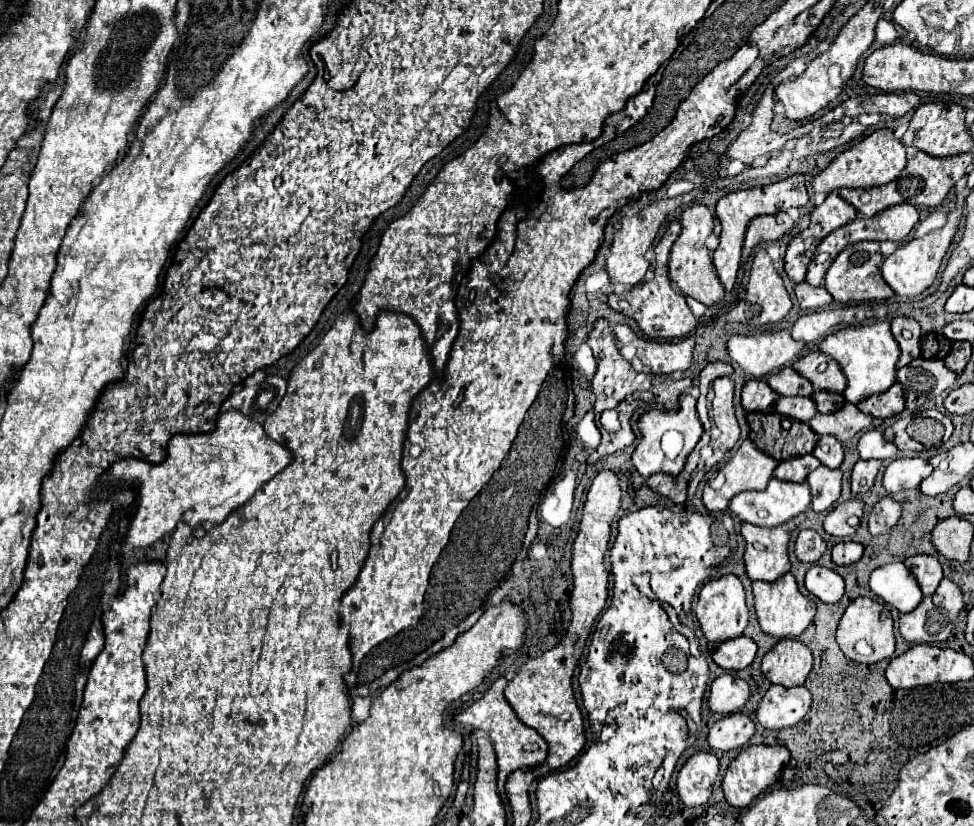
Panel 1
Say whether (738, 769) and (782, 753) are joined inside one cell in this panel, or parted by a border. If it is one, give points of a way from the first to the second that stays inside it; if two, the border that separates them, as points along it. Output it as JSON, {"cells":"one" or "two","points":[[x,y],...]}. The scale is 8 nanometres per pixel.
{"cells":"one","points":[[752,758]]}

